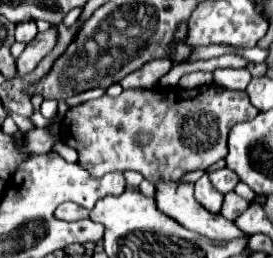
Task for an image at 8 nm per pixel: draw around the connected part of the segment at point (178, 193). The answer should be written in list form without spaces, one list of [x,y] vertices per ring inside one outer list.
[[[158,182],[156,190],[158,208],[180,222],[184,228],[216,242],[228,242],[246,236],[232,220],[226,220],[224,216],[208,212],[204,206],[200,206],[194,200],[192,184]]]

